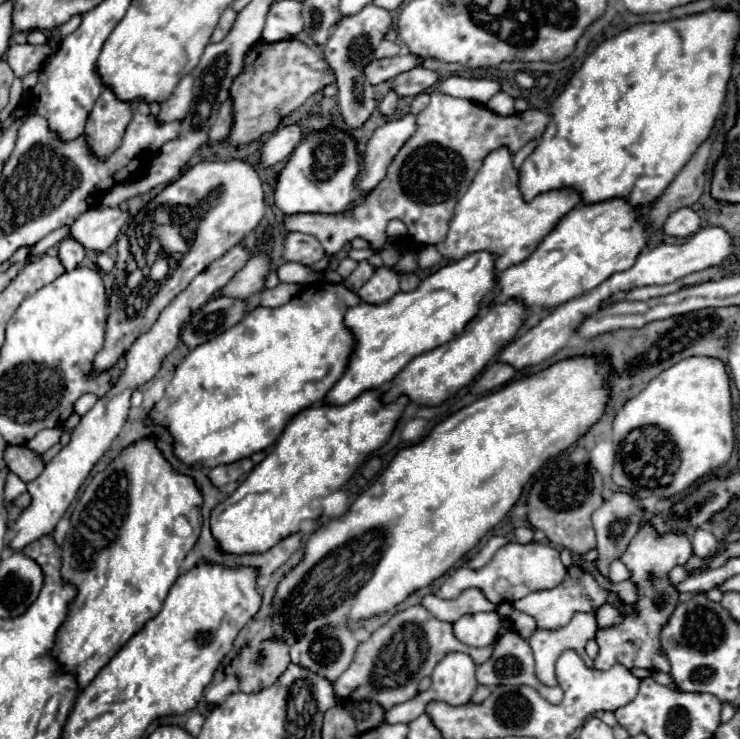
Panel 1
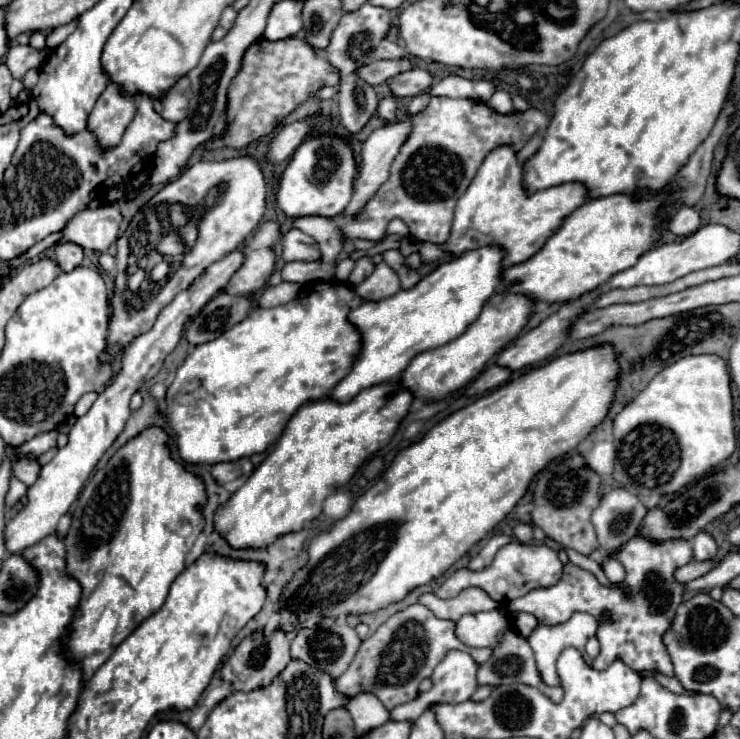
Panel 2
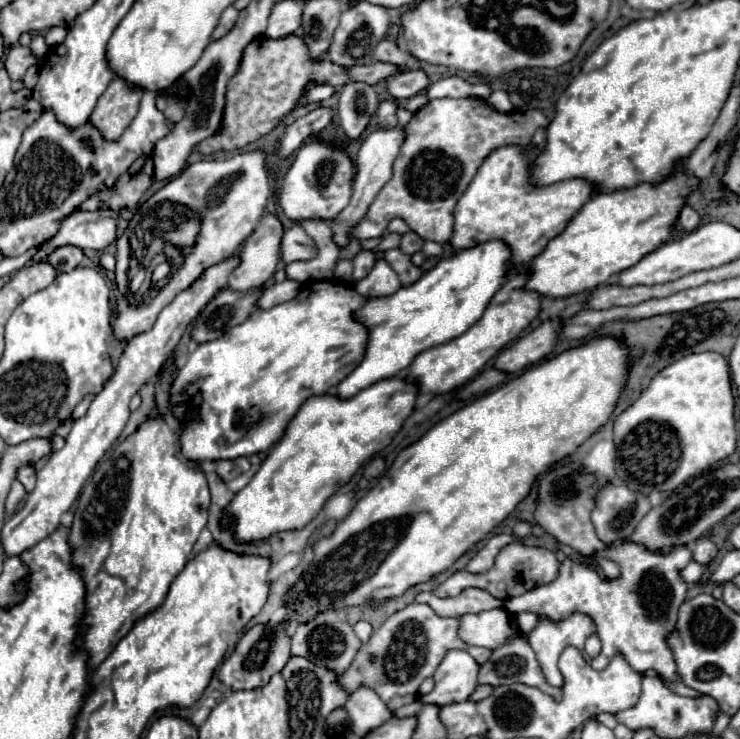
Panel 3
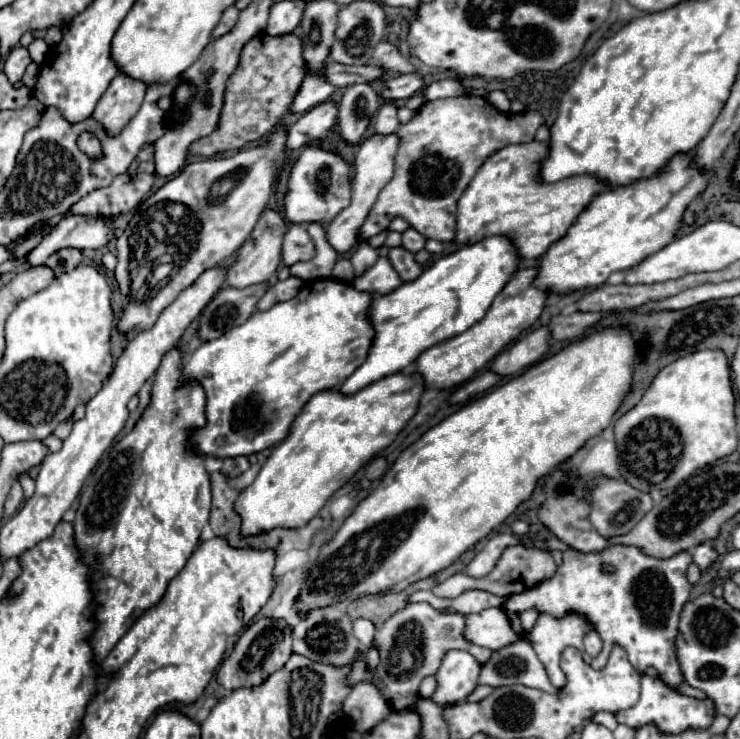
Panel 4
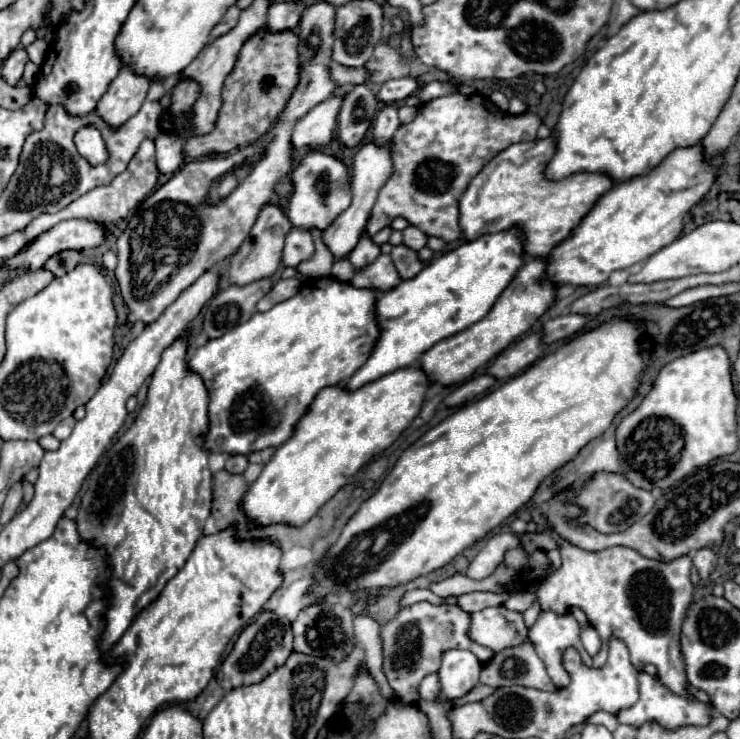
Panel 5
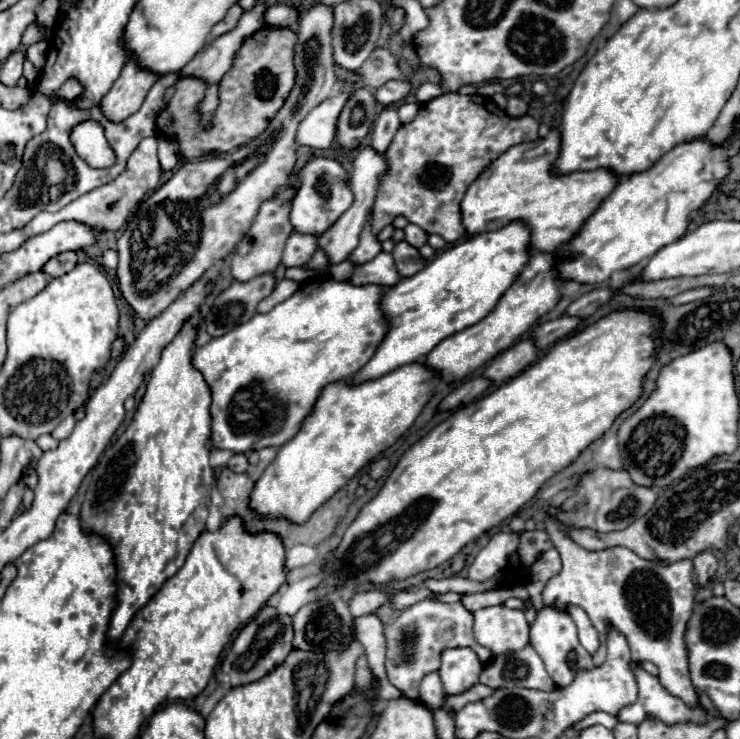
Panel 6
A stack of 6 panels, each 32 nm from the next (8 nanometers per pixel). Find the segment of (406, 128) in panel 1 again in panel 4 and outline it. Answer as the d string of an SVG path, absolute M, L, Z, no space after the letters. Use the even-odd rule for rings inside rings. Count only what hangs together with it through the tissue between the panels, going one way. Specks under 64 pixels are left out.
M372 134L370 138L366 138L356 154L356 162L354 162L354 180L352 180L352 202L348 208L344 208L330 224L328 224L328 240L334 246L336 252L346 252L356 240L358 240L358 228L362 226L362 222L366 220L372 204L376 202L376 196L380 194L380 190L390 182L392 174L394 174L394 156L398 152L398 144L400 138L398 134Z

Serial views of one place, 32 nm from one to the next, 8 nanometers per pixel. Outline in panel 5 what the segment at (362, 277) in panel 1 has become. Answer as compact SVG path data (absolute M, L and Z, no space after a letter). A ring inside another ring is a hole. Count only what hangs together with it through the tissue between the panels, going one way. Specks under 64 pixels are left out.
M362 234L358 246L350 252L348 260L352 262L352 266L354 266L356 270L362 270L362 268L366 268L368 264L372 264L372 262L376 260L376 256L380 256L380 248L372 242L372 238L370 238L368 234Z

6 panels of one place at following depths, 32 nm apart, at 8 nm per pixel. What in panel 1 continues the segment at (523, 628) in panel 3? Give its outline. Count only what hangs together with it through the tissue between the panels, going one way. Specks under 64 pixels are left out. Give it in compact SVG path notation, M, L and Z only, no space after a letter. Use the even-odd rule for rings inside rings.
M518 612L516 622L508 622L508 620L506 620L506 624L508 624L508 628L516 630L524 640L528 640L528 638L536 632L536 622L534 622L528 614L520 614L520 612Z

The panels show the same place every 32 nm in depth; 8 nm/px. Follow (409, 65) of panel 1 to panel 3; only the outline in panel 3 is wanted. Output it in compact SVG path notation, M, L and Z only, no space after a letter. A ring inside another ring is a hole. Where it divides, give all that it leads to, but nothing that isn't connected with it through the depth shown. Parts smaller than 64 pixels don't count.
M258 36L254 42L246 46L240 68L228 84L226 108L224 108L224 120L222 120L220 132L200 142L196 150L200 150L202 154L212 154L216 150L240 150L246 144L256 142L258 138L272 132L276 124L296 108L296 104L304 98L306 86L310 82L330 84L340 88L348 80L356 80L356 82L366 82L374 86L398 72L402 72L402 68L388 62L356 66L352 68L352 72L344 72L344 68L332 64L328 58L320 58L320 60L310 58L308 46L298 36L286 36L280 40Z

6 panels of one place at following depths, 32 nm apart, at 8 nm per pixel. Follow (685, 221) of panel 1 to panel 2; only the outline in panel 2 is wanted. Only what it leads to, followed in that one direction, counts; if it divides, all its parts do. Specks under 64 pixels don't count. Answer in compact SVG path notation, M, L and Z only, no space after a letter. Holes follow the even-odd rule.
M688 206L678 208L666 222L666 230L676 236L690 236L698 228L700 228L700 216L694 208L688 208Z

